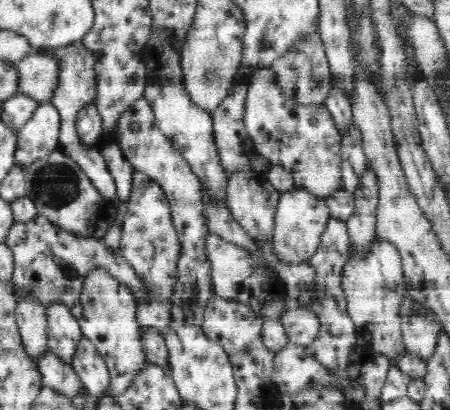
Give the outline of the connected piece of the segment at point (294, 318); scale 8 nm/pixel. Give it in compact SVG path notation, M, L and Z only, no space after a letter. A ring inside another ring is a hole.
M293 306L282 314L282 323L289 344L309 348L316 339L320 322L314 312L305 306Z

